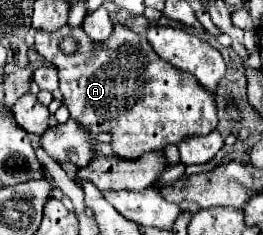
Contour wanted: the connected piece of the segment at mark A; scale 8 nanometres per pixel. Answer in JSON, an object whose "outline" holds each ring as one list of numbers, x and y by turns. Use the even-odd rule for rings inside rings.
{"outline":[[115,24,111,38,103,46,93,44,83,28,63,26,53,34,35,32,35,50,43,58,51,60,59,70,59,90,63,94,63,104,71,112,71,118,79,120,79,124,91,132,91,138,95,138,99,132,111,132,111,144,101,144,95,140,95,156,119,156,125,160,137,160,145,152,159,152,169,144,179,144,191,136,207,136,217,128,217,104,213,94,207,92,195,80,195,76,189,76,187,72,181,72,159,58,145,38,137,36,121,24],[63,38,73,38,77,42,77,52,65,54,59,48]]}

